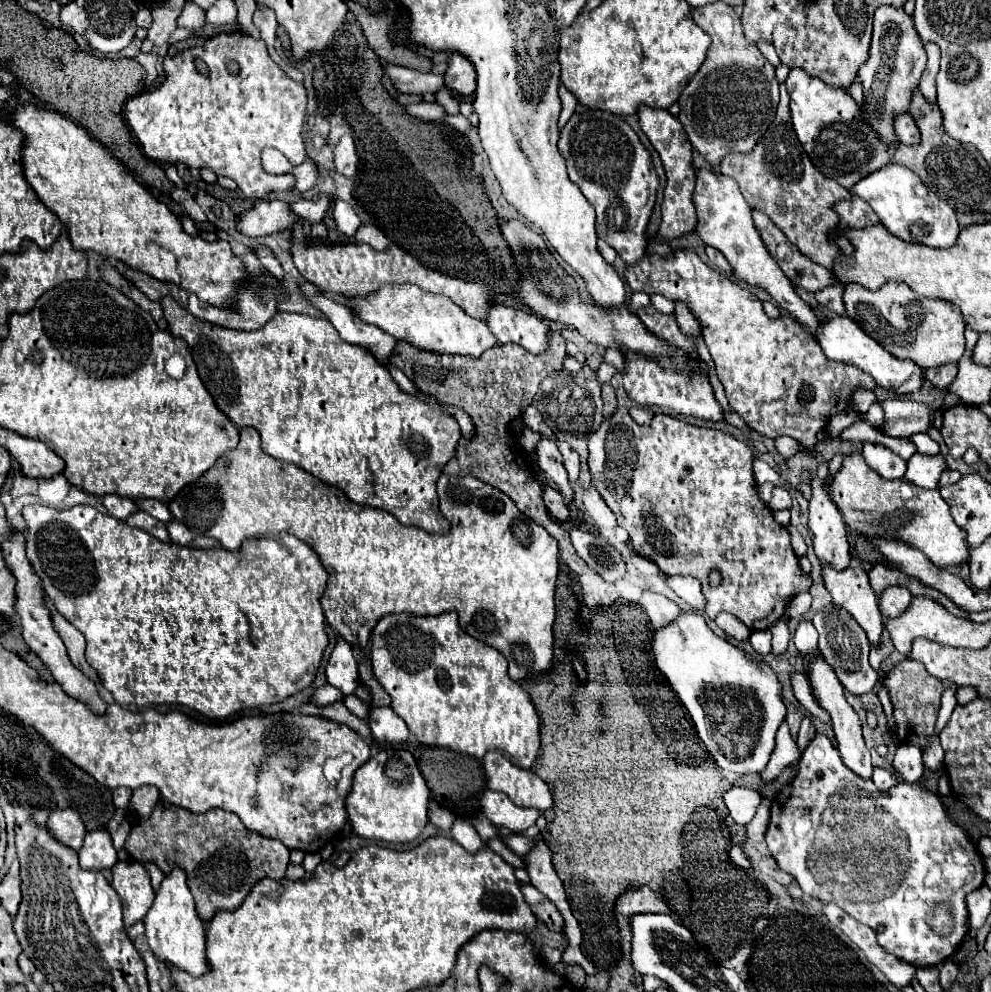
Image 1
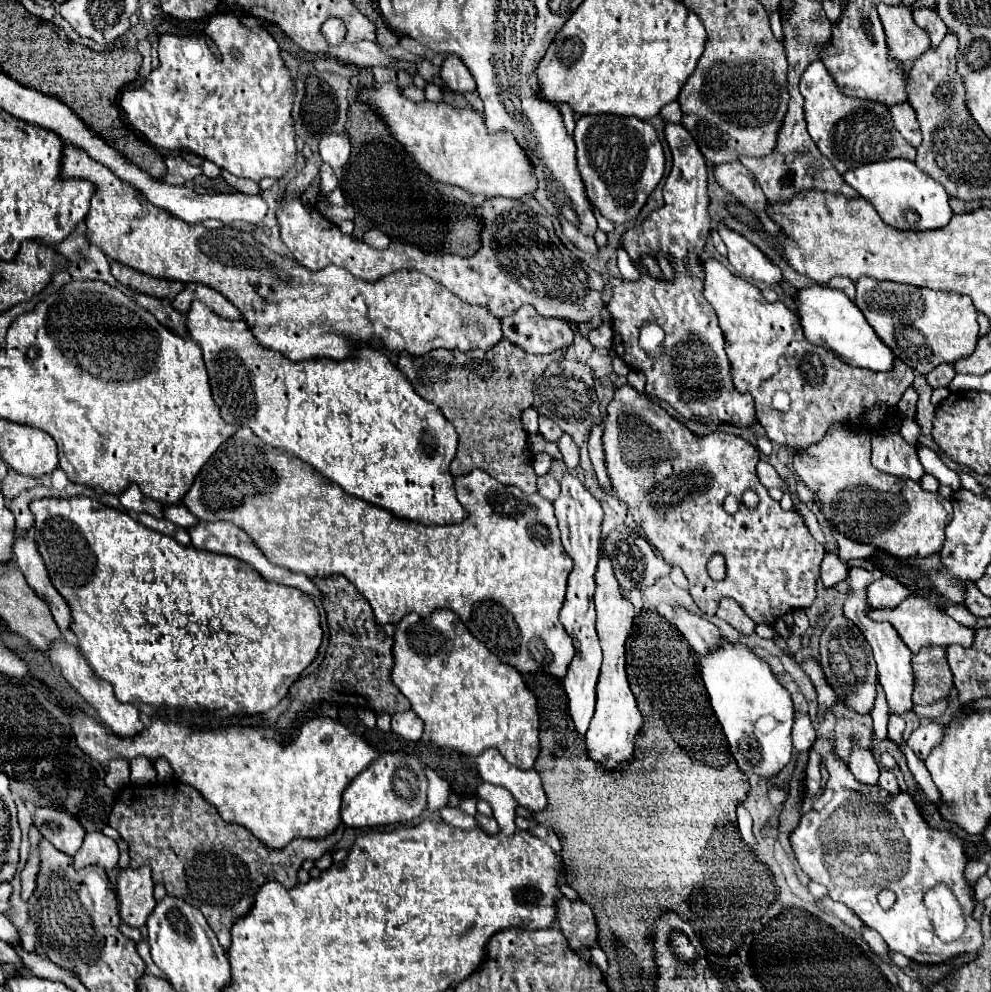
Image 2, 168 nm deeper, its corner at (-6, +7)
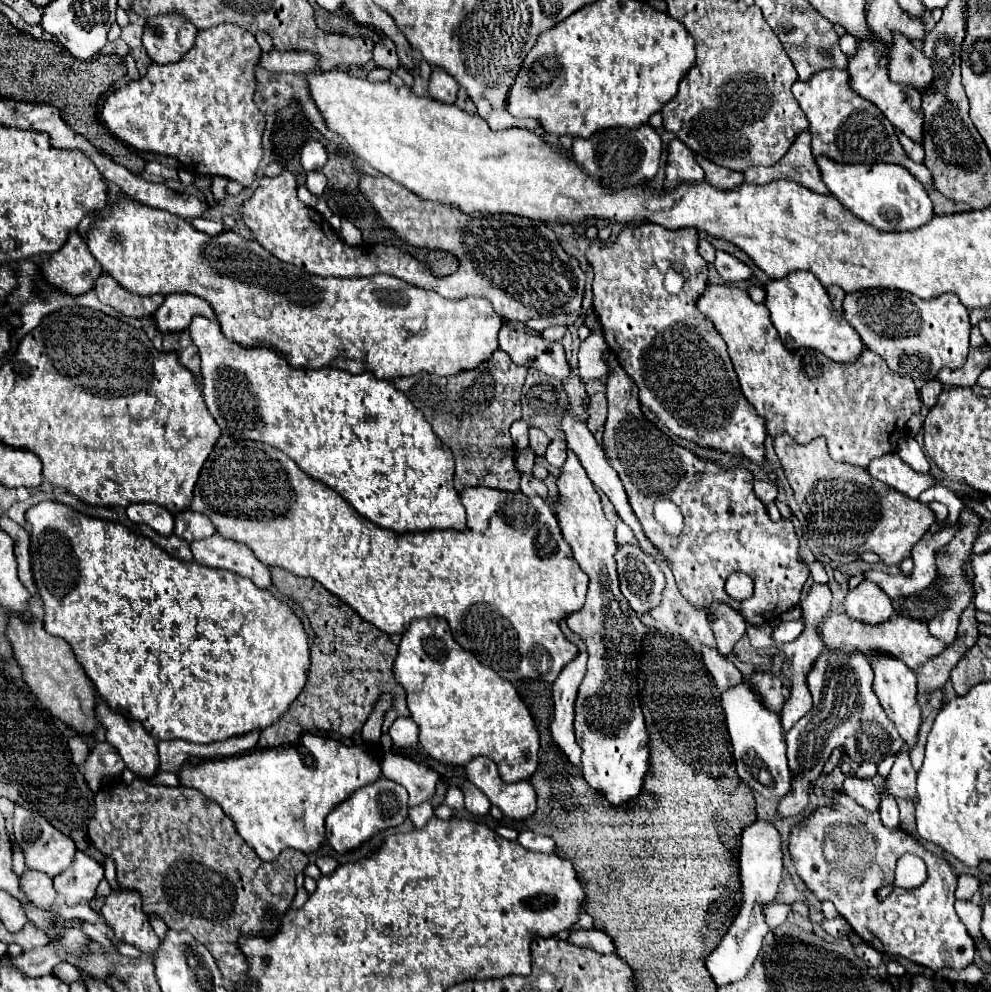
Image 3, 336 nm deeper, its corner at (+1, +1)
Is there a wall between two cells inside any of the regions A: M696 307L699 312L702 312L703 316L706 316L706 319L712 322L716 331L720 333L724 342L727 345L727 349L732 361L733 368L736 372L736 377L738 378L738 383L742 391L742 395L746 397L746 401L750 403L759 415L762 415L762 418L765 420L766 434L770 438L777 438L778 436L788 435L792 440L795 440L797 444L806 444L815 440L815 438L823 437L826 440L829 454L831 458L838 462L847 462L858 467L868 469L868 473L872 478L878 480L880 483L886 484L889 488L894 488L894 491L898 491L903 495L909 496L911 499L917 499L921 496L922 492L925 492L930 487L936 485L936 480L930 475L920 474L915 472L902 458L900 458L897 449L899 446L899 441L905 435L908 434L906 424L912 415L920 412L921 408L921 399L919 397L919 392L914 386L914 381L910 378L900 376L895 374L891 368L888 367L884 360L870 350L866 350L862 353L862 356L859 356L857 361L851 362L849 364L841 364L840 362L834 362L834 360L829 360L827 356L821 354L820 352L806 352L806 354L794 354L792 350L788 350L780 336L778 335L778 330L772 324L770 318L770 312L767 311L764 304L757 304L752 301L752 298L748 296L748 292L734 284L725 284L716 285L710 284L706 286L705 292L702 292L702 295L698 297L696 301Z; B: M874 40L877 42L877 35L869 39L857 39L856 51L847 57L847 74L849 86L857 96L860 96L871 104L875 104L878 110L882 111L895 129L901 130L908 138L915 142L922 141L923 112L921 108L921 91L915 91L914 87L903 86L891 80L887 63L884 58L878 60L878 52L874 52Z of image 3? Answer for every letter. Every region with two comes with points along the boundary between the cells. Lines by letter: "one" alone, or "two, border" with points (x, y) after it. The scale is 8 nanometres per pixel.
A: two, border (896, 452), (890, 451), (887, 454), (879, 455), (867, 465), (868, 468)
B: one

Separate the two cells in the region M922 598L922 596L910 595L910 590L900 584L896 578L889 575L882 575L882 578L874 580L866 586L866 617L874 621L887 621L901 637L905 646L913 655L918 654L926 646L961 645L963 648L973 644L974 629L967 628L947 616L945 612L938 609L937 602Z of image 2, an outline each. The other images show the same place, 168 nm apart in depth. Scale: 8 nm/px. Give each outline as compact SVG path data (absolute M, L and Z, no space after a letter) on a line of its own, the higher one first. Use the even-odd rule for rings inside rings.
M882 575L866 586L866 607L870 609L893 609L910 596L910 590L896 578Z
M910 595L899 606L893 609L870 609L866 611L866 617L874 621L887 621L901 637L905 646L909 648L913 655L918 654L926 646L961 645L963 648L973 644L974 629L967 628L947 616L945 612L938 609L937 602L931 604L933 600L922 598L922 596Z

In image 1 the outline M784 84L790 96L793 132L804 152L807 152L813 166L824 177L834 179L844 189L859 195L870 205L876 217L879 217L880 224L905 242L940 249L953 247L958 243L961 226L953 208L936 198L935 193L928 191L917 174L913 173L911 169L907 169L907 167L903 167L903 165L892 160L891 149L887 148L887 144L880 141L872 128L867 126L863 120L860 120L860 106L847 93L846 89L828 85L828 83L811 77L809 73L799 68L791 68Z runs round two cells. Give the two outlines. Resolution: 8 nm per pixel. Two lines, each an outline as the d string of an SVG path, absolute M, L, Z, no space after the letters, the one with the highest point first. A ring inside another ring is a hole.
M791 68L784 84L790 96L793 132L813 166L824 177L834 179L850 190L855 182L875 174L893 161L887 144L883 144L874 130L860 120L860 106L846 89L828 85L799 68Z
M892 161L875 174L855 182L850 192L865 200L879 217L880 224L905 242L940 249L958 243L961 226L953 208L936 198L935 193L925 188L916 173L899 163Z

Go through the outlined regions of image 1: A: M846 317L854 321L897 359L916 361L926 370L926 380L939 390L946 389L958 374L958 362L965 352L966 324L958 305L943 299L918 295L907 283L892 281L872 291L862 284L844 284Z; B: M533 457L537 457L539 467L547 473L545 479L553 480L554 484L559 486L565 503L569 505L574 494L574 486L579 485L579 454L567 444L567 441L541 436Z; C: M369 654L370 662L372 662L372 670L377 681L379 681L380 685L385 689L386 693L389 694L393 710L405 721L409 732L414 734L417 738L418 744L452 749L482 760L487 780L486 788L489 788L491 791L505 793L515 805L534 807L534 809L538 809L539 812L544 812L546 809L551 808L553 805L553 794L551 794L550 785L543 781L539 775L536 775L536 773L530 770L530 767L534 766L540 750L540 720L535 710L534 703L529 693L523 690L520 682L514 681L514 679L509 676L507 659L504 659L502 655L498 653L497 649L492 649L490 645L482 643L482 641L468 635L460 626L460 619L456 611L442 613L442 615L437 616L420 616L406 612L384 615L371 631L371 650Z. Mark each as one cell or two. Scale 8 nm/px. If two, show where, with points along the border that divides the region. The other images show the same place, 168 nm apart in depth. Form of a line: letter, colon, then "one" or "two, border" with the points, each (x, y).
A: two, border (957, 363), (948, 362), (946, 364), (930, 366), (926, 370)
B: two, border (557, 441), (556, 444), (561, 455), (563, 468), (566, 471), (569, 482), (573, 486)
C: two, border (482, 759), (489, 750), (498, 750), (518, 766), (529, 769)

